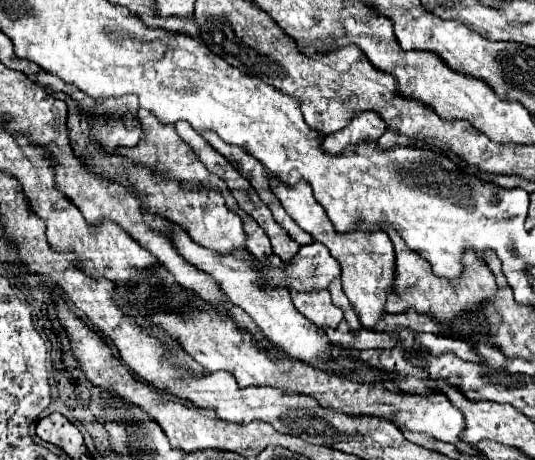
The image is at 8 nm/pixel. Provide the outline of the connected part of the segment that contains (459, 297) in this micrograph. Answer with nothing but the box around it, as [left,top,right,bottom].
[384,227,496,323]

